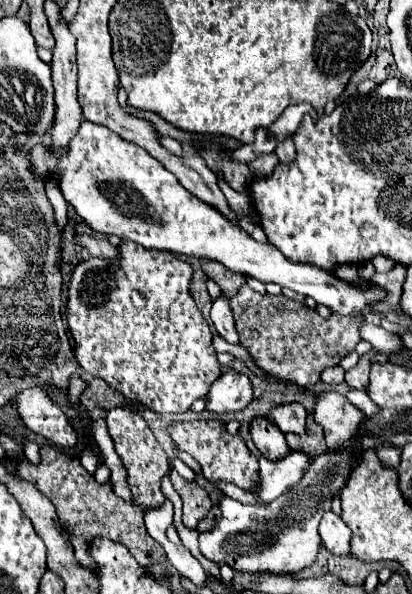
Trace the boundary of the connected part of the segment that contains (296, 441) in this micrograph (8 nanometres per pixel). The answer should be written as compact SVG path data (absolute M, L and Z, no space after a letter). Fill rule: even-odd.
M308 413L308 419L306 419L306 433L302 435L292 435L292 433L286 433L286 441L288 441L288 447L290 449L300 449L304 453L326 453L326 443L324 443L324 433L322 429L316 425L316 421L312 421L314 415Z

